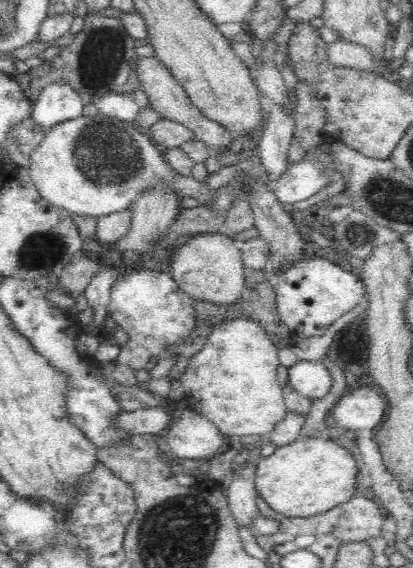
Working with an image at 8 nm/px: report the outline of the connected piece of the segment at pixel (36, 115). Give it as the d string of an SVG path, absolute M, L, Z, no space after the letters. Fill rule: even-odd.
M56 81L44 87L38 101L32 105L32 122L48 131L63 121L73 120L83 115L80 94L70 84Z

